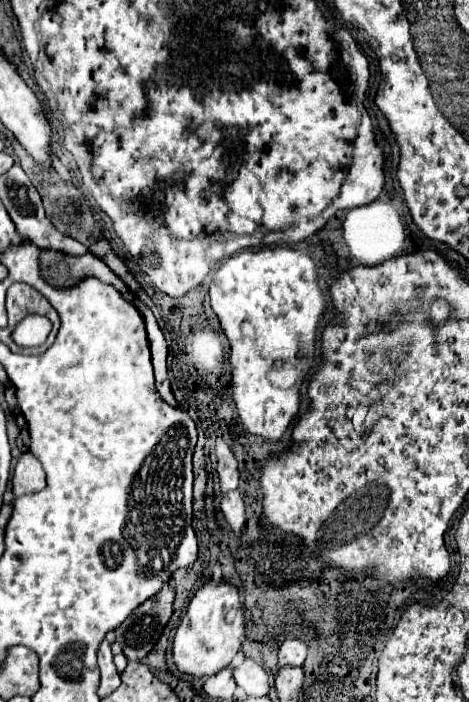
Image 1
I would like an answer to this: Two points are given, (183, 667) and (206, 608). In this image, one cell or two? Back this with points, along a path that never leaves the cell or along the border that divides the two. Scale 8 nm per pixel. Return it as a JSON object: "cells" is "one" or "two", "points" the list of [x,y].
{"cells":"one","points":[[192,638]]}

